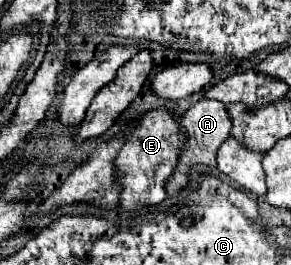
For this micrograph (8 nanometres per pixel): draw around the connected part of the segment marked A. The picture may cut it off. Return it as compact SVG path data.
M200 99L196 105L192 105L186 115L180 121L180 131L186 131L186 149L182 151L182 157L178 157L178 165L174 167L174 175L170 177L170 181L166 181L166 193L172 197L176 195L180 189L184 189L188 185L188 173L194 165L208 165L208 167L216 167L216 153L218 147L222 145L222 141L228 139L230 133L230 117L226 113L226 105L218 103L218 101L210 101L210 99Z

